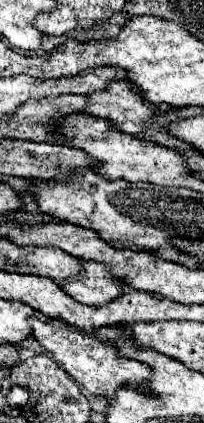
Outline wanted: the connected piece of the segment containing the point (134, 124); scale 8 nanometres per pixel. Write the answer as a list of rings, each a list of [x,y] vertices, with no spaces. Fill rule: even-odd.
[[[121,80],[107,86],[107,90],[87,94],[87,106],[81,112],[87,116],[105,118],[113,128],[127,134],[137,134],[143,124],[151,120],[157,108],[153,108],[147,100],[141,100],[127,80]]]

